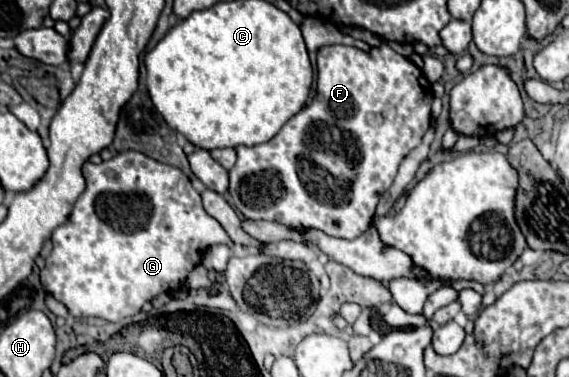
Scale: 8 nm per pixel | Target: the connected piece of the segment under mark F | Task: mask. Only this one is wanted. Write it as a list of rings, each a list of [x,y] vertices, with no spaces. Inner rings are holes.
[[[328,45],[318,51],[316,97],[300,109],[268,143],[236,147],[238,161],[230,169],[232,207],[250,221],[278,221],[282,225],[310,225],[332,237],[354,239],[372,221],[384,191],[390,189],[402,159],[420,145],[430,127],[432,87],[424,73],[388,45],[364,53],[350,45]]]

